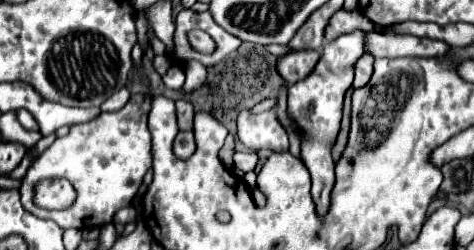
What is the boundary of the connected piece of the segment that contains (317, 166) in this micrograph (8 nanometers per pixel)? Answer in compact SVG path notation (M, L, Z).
M351 31L347 35L337 37L335 41L329 41L323 45L323 53L311 75L297 81L287 91L287 103L289 113L295 117L299 127L303 129L305 137L301 143L301 161L311 173L311 195L317 207L319 217L325 217L331 207L331 189L335 185L335 173L333 173L333 159L331 159L331 145L337 137L341 113L343 113L343 99L349 87L353 85L353 67L359 57L365 55L365 31Z

